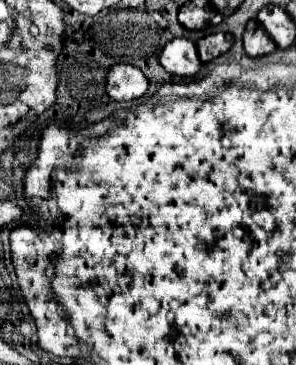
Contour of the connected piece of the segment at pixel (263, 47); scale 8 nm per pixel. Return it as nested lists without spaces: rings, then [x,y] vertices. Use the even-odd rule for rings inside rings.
[[[251,20],[247,24],[245,36],[243,36],[243,46],[245,46],[247,56],[251,56],[251,58],[259,58],[259,56],[265,56],[265,54],[271,54],[277,50],[271,36],[267,36],[265,28],[257,20]]]

